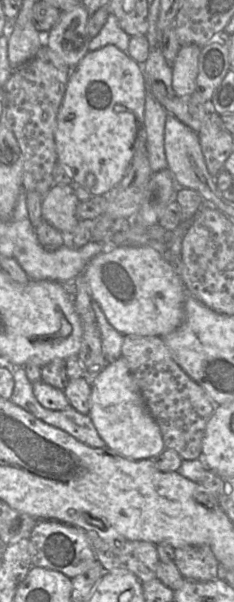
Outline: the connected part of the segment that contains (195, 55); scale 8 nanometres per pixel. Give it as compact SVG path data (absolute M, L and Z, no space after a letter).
M196 44L180 47L172 74L172 87L177 96L192 95L195 92L200 52L201 47Z

